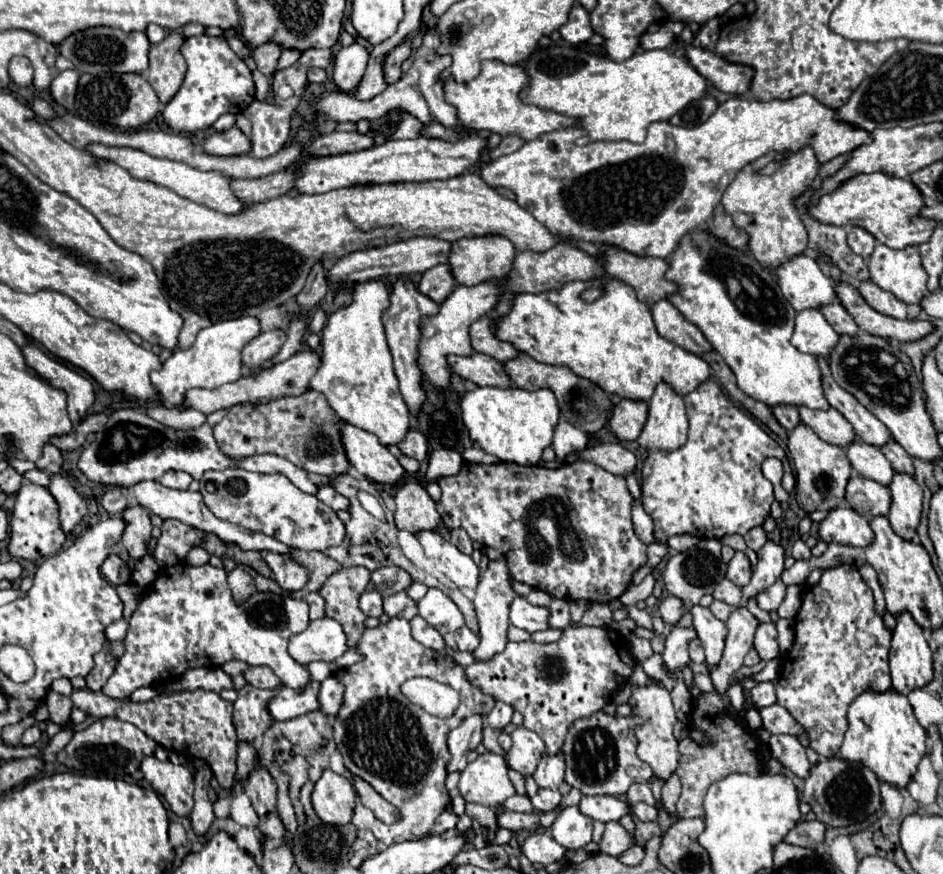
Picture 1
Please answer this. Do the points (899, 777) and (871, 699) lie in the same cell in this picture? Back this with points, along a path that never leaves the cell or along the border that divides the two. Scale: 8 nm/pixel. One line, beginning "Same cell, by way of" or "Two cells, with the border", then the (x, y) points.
Same cell, by way of (892, 763), (886, 755), (884, 725)

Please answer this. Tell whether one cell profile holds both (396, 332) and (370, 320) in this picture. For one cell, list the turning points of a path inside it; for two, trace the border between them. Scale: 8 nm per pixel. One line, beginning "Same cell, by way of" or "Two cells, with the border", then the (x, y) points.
Two cells, with the border (391, 282), (390, 306), (387, 312), (383, 314), (382, 321), (393, 357), (394, 371), (398, 380), (399, 390), (409, 411)

